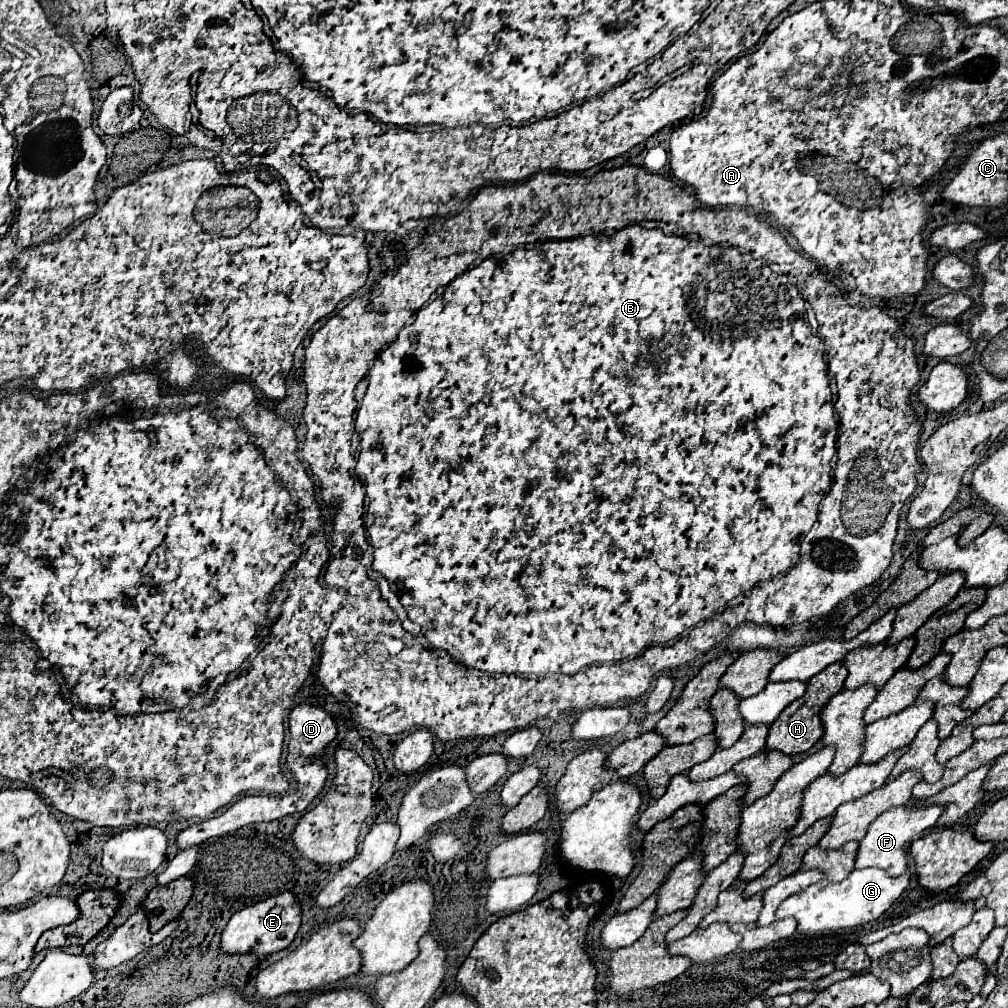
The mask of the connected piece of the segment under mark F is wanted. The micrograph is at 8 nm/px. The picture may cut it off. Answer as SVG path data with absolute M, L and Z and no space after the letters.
M892 807L886 813L878 815L876 821L870 823L866 837L860 841L860 849L856 855L856 863L854 869L864 869L864 867L880 867L884 871L888 871L888 875L902 875L906 871L906 853L908 847L914 839L918 839L928 827L936 825L936 819L940 817L942 807L926 807L926 809L918 809L918 811L906 811L906 807Z

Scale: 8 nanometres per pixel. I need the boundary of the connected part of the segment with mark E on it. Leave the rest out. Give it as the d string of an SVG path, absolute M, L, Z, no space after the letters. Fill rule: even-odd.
M280 893L266 901L244 907L234 913L220 935L220 949L228 955L250 953L256 957L266 957L270 953L286 949L300 929L300 905L292 893Z

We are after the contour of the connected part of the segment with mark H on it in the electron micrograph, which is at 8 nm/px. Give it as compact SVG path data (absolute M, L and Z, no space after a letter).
M830 665L826 667L822 673L814 675L814 679L810 679L806 683L806 695L802 695L802 699L796 699L794 703L790 703L780 717L770 725L768 731L768 739L766 739L766 747L764 751L780 751L786 755L796 755L796 753L804 753L808 751L814 743L818 743L818 739L822 737L822 725L820 725L820 709L822 705L828 703L828 699L832 695L836 695L838 691L842 691L842 683L846 679L846 669L842 665Z

